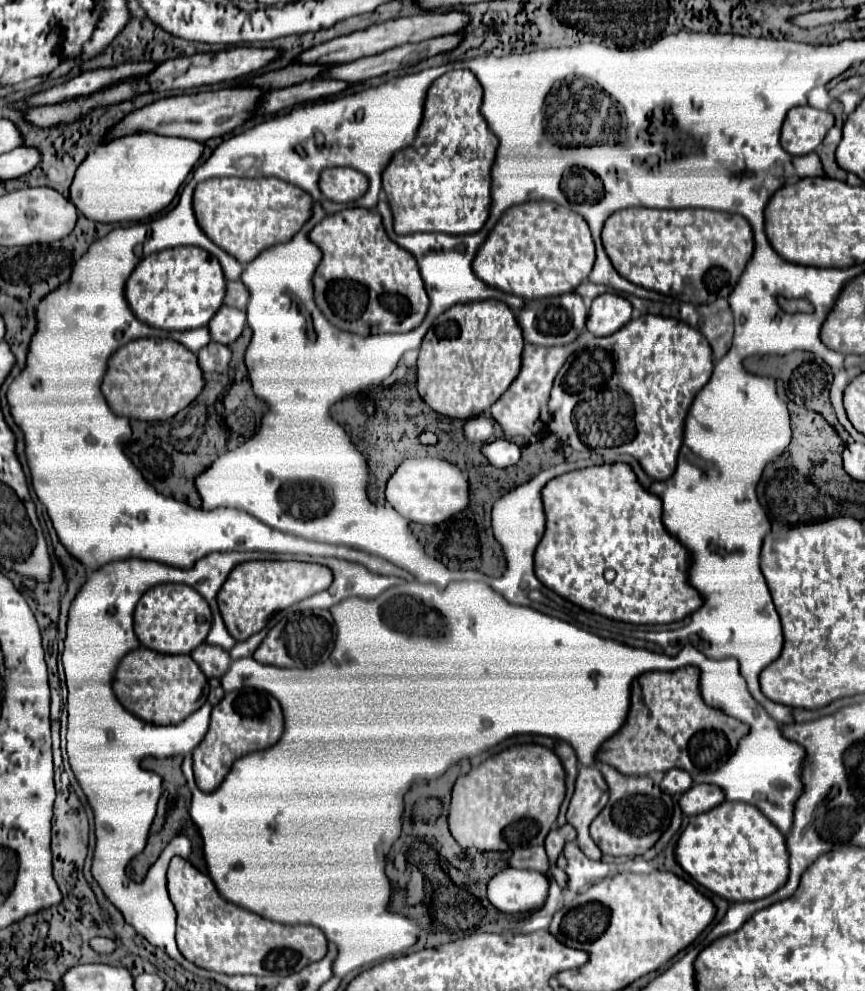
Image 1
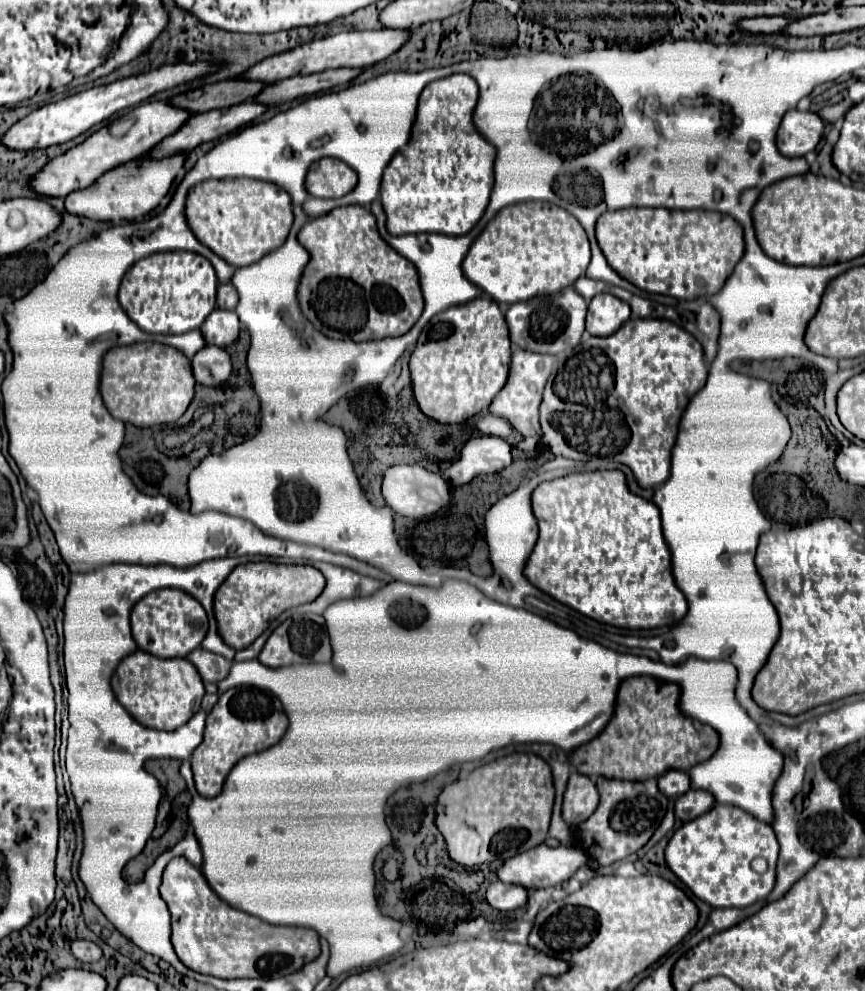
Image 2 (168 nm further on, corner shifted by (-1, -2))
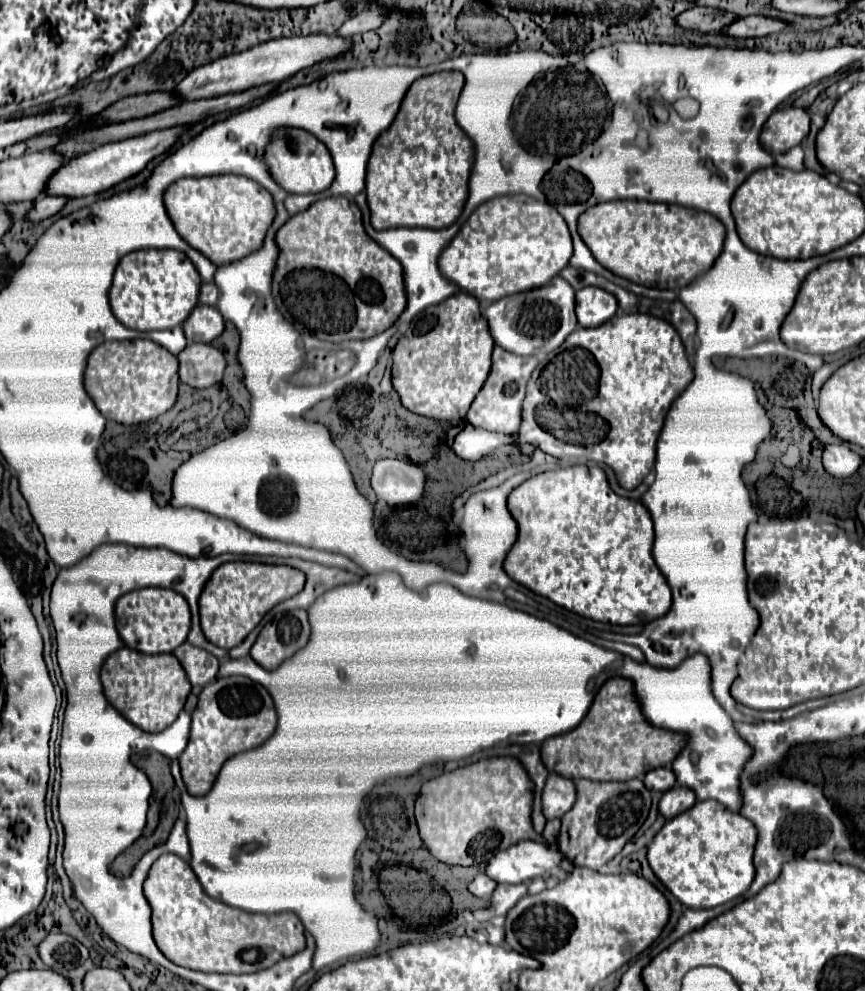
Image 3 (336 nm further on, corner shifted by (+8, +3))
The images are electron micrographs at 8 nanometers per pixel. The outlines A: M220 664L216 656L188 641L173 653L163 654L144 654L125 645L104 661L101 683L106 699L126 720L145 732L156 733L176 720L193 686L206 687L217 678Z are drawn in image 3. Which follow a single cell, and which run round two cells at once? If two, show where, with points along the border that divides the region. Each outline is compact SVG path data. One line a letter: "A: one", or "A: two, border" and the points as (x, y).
A: two, border (173, 653), (181, 663), (186, 677), (192, 686)

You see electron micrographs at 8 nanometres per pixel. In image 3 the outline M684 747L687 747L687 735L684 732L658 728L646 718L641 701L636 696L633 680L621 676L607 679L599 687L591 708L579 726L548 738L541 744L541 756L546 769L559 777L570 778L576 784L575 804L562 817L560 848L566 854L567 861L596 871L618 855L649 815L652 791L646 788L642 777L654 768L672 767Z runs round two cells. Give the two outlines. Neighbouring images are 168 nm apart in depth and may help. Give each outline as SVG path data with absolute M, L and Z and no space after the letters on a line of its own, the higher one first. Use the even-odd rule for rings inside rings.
M614 676L599 687L579 726L541 744L541 756L546 769L559 777L622 782L642 778L654 768L672 767L684 747L687 747L684 732L658 728L646 718L633 680Z
M642 778L622 782L579 779L575 784L575 804L562 817L560 848L572 864L600 870L621 852L644 824L651 807L652 791L646 788Z

